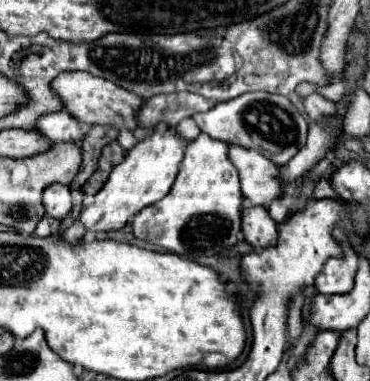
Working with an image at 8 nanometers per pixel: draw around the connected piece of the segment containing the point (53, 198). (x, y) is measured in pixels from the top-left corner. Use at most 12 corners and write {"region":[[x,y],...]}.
{"region":[[65,185],[43,191],[43,205],[53,219],[71,211],[71,191]]}

